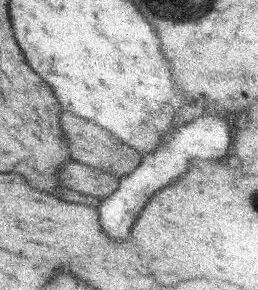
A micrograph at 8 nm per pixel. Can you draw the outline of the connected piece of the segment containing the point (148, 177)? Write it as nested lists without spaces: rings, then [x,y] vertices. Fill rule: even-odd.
[[[205,115],[203,119],[195,119],[193,123],[177,129],[157,151],[147,153],[133,173],[121,177],[121,185],[113,193],[100,200],[100,205],[96,208],[101,219],[101,229],[111,239],[129,237],[135,217],[141,213],[141,209],[155,191],[168,186],[176,177],[181,177],[187,171],[191,160],[227,158],[231,153],[232,137],[229,125],[219,115]]]

